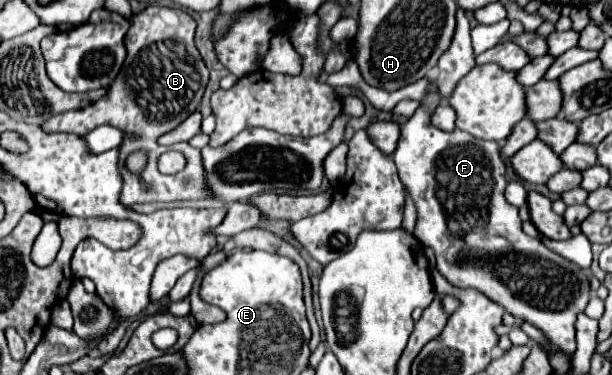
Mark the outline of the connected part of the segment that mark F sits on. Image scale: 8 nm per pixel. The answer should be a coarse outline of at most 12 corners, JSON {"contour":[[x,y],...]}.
{"contour":[[430,124],[392,158],[414,236],[474,288],[576,352],[576,264],[522,232],[500,146]]}

